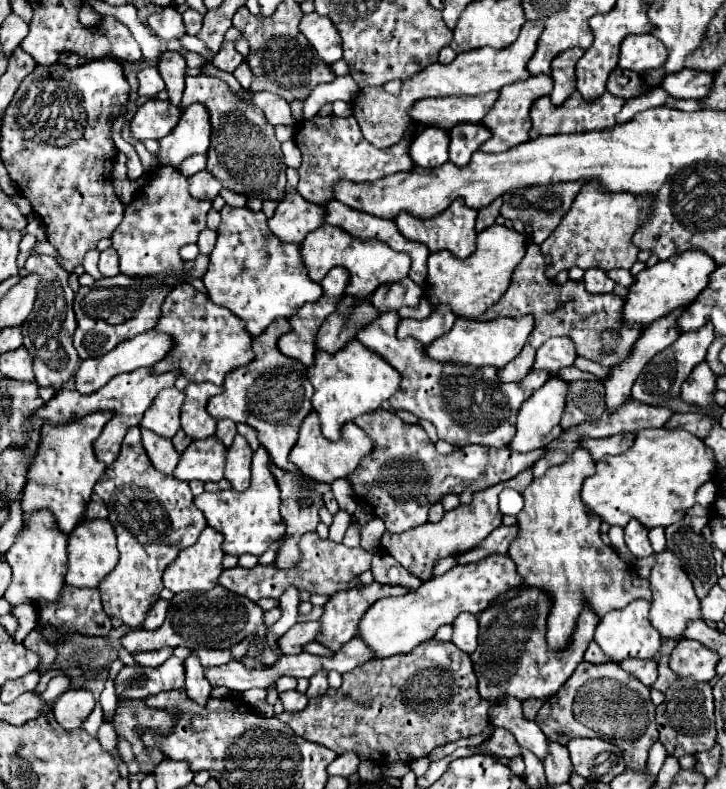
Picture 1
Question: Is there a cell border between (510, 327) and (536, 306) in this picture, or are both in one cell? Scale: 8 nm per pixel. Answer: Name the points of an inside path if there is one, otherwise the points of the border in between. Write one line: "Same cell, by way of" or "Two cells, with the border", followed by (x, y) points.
Two cells, with the border (480, 319), (514, 318), (524, 315), (531, 315), (534, 318), (534, 328), (527, 340), (526, 346), (509, 364), (504, 368), (498, 369)

